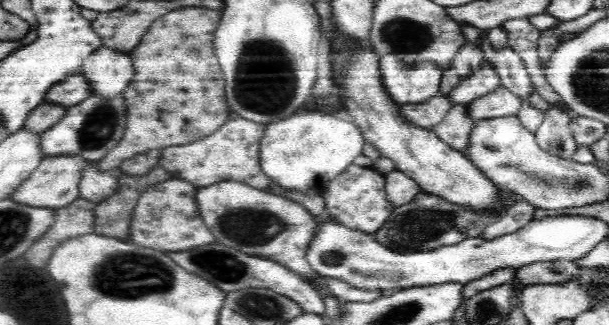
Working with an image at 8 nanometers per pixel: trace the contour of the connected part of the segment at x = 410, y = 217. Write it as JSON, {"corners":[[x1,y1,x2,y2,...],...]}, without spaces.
{"corners":[[497,187,497,196,491,200,491,204,476,208,476,206,457,204,456,202,445,200,438,194,421,192,416,198,413,198,413,200,409,200,409,202,405,202,405,204,396,206,393,209,392,215,382,224,377,232,373,233,373,236,379,244,393,252,408,253,437,250,441,247,459,244,460,242,473,237,479,237,479,234,481,234,481,231,485,230,485,227,495,224,505,213,510,211,512,206,515,206,515,204,523,199,524,198,522,198,520,194,514,192,514,190]]}

